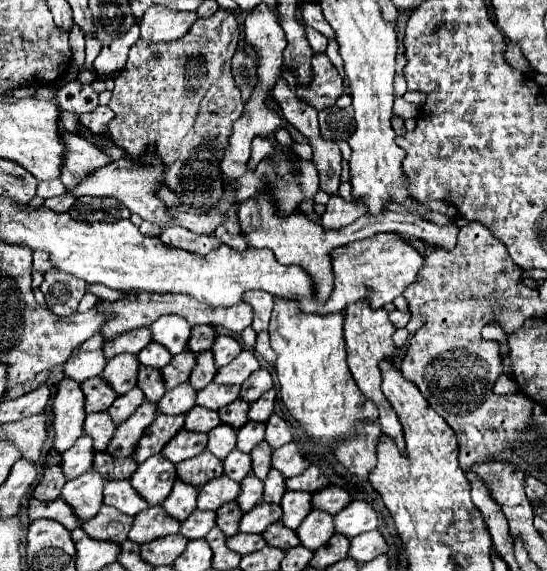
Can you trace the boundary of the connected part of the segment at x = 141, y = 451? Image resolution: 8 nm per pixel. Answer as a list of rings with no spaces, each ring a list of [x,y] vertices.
[[[159,414],[155,418],[155,422],[145,430],[145,434],[139,440],[139,446],[135,450],[135,460],[141,464],[145,462],[149,456],[159,454],[165,444],[183,428],[183,416],[167,416],[167,414]]]

